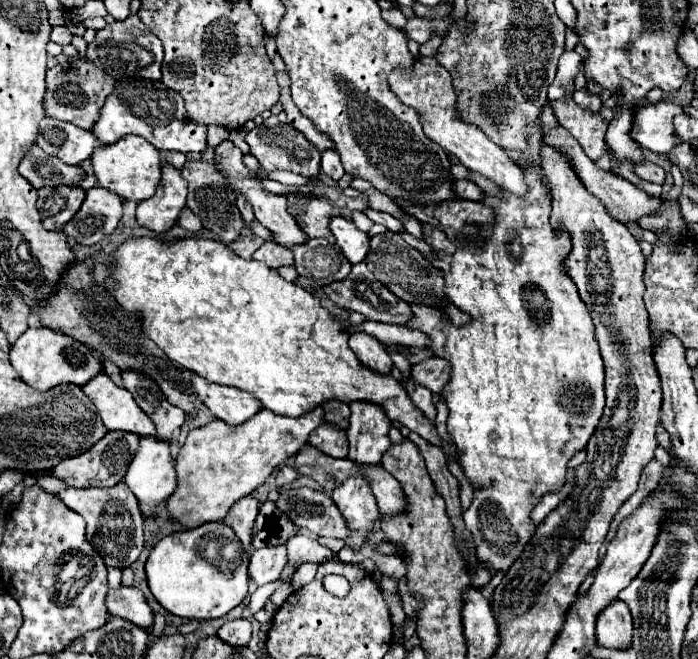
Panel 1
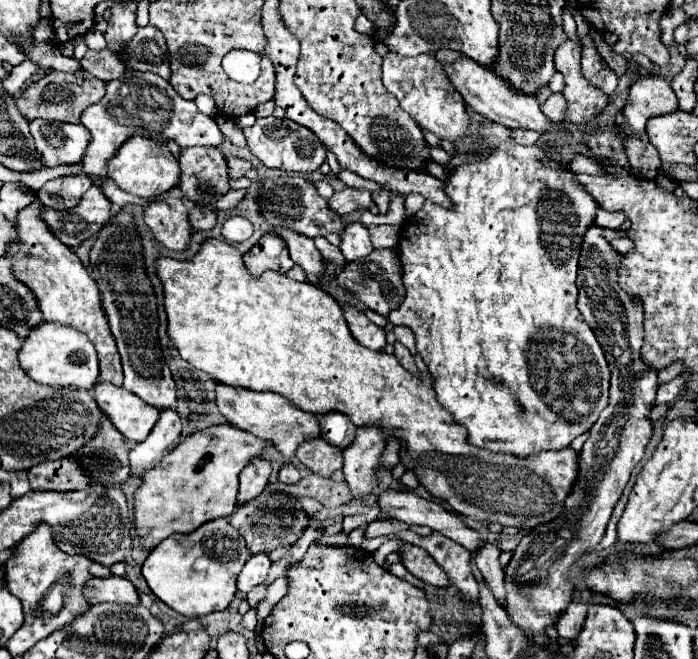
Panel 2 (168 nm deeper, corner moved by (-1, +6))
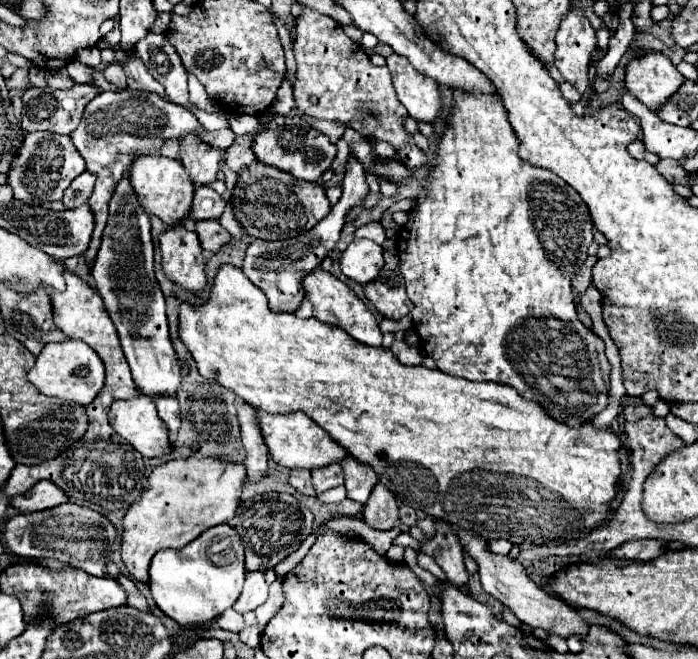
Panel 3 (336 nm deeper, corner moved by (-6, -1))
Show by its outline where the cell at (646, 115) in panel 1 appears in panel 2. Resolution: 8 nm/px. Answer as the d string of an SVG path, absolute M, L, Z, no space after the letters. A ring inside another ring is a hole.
M653 75L641 77L631 85L627 103L623 107L623 117L633 133L643 135L651 117L659 117L677 109L679 101L671 85L663 77Z

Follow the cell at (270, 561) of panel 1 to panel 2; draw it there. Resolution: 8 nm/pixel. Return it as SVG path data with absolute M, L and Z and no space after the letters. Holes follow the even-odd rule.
M257 553L257 555L251 555L249 561L245 563L245 567L241 569L239 573L239 579L237 579L237 589L243 591L243 593L249 593L255 585L263 583L269 569L271 569L271 559L267 553Z

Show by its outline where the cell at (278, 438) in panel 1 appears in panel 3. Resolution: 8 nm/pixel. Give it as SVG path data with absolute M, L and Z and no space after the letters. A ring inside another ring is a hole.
M216 458L170 460L156 466L140 500L128 508L122 520L120 552L126 574L134 582L148 584L148 566L158 550L182 548L204 530L228 522L238 510L244 476L246 468L242 464L226 464Z

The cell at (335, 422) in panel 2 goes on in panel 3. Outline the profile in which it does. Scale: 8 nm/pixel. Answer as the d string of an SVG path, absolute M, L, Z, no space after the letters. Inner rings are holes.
M346 458L346 462L340 462L346 476L346 498L366 504L370 498L372 488L376 486L378 478L374 478L374 470L370 466L360 466L360 462L354 462L354 458Z

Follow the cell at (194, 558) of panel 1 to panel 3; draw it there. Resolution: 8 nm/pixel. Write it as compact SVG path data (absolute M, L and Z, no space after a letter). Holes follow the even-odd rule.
M218 524L180 550L160 550L150 564L150 592L156 606L174 622L202 624L218 618L238 600L244 574L242 538L228 524Z

